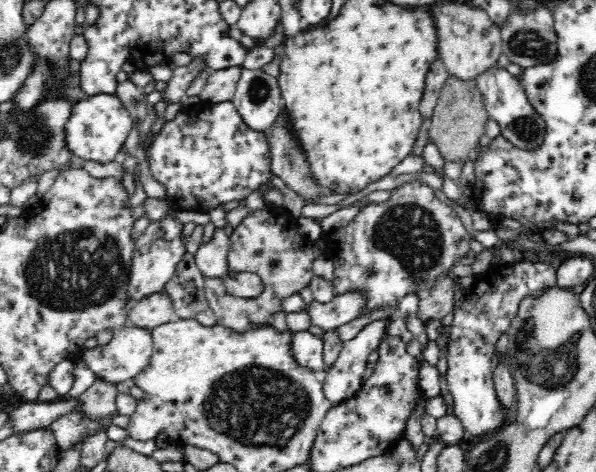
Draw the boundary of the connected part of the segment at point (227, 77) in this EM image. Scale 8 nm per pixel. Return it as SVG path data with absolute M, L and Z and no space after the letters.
M240 66L213 70L207 79L198 100L205 104L214 104L231 100L240 76Z

